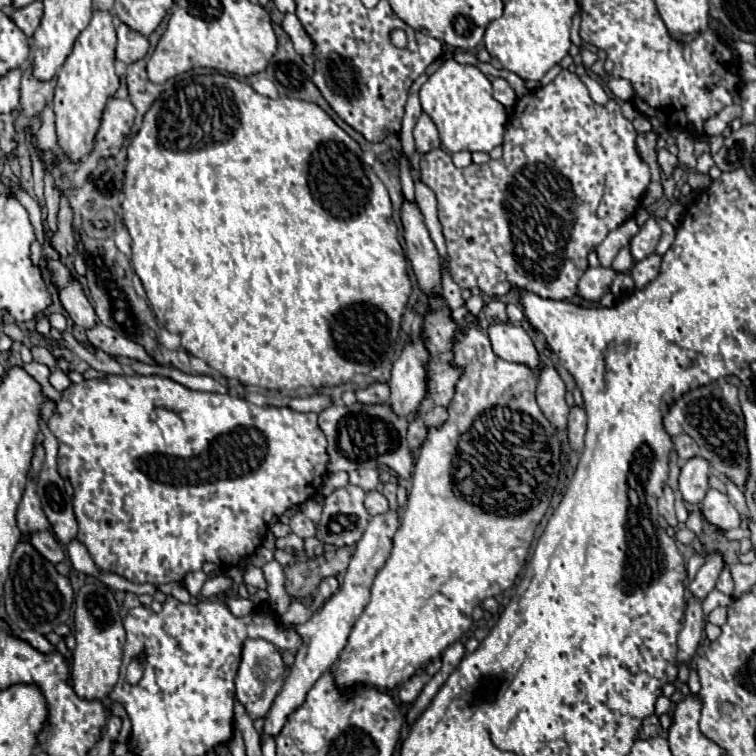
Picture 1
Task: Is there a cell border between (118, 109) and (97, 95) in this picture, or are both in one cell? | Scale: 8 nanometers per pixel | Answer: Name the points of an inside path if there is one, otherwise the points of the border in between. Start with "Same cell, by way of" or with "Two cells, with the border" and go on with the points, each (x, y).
Two cells, with the border (80, 163), (83, 157), (90, 155), (92, 152), (95, 145), (95, 135), (100, 127), (104, 108), (108, 100), (111, 97), (115, 97)

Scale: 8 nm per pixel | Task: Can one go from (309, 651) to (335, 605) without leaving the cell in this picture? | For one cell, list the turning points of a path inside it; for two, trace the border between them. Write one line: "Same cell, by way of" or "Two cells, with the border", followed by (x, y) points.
Same cell, by way of (327, 630)

